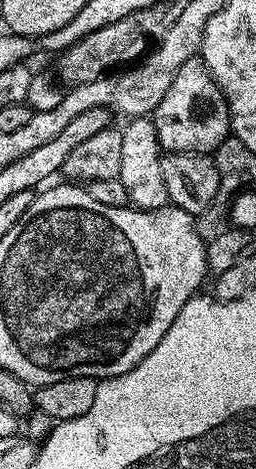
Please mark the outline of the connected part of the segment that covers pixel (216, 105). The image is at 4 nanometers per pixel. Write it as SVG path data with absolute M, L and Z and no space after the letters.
M199 58L183 62L175 82L163 94L163 102L151 114L157 128L157 141L165 152L200 152L212 154L231 134L229 107L221 88Z

